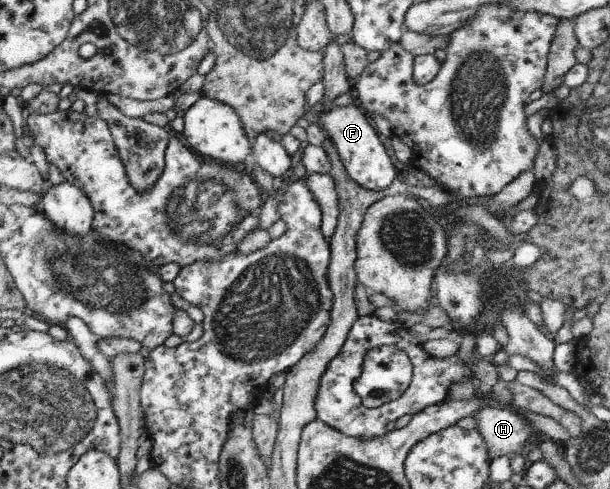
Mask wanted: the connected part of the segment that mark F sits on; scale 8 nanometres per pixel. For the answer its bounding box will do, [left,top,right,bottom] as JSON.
[302,104,397,192]

